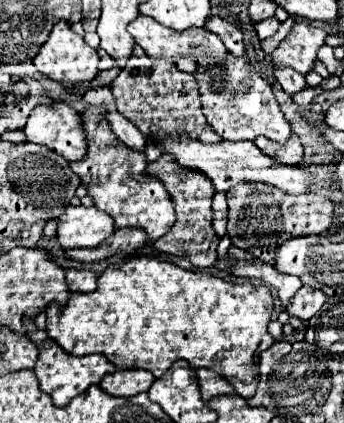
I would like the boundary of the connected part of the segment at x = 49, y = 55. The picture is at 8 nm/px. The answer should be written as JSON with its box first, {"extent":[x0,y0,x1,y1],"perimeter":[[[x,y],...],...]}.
{"extent":[33,21,99,85],"perimeter":[[[59,21],[53,27],[47,43],[39,49],[39,55],[33,59],[33,63],[35,63],[35,67],[41,75],[45,75],[45,77],[49,77],[49,79],[53,79],[61,85],[75,85],[75,83],[83,83],[83,81],[93,81],[95,75],[99,73],[99,69],[97,69],[97,65],[99,65],[97,51],[91,49],[83,41],[83,37],[77,35],[71,29],[71,25],[65,23],[65,21]]]}

